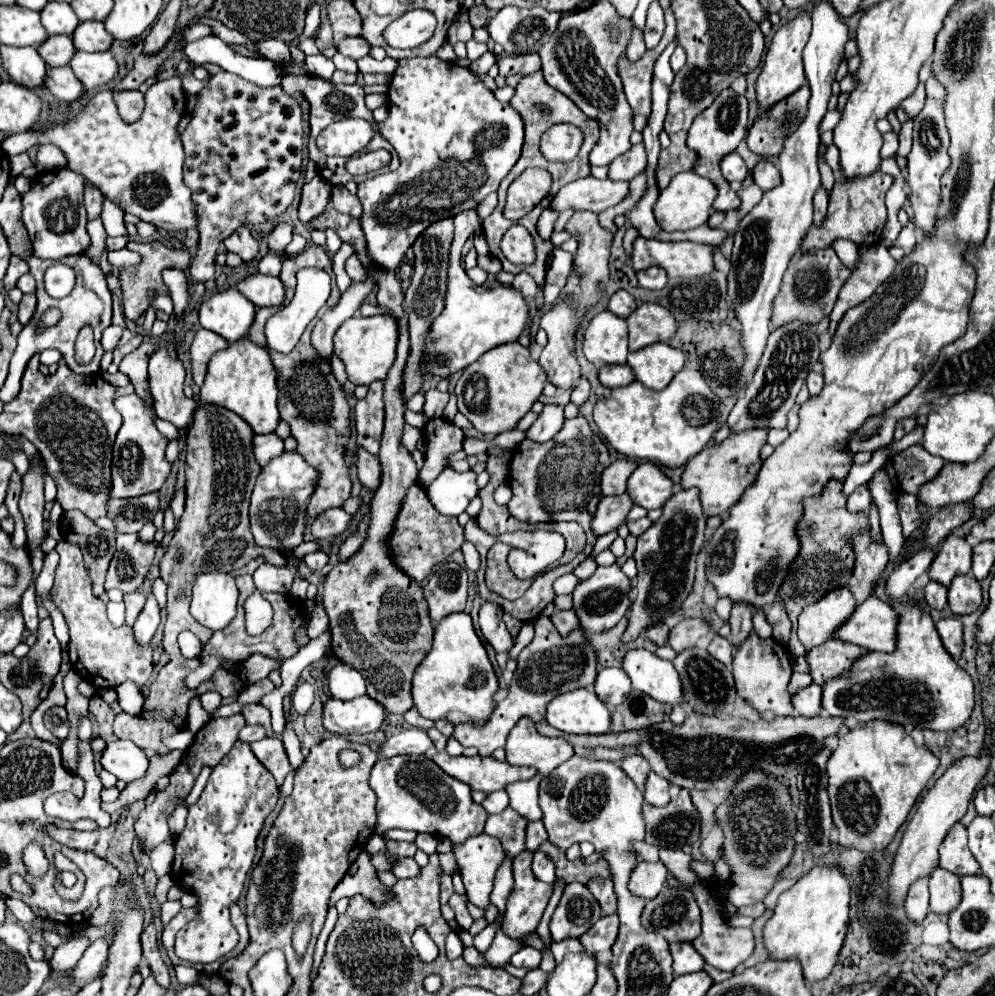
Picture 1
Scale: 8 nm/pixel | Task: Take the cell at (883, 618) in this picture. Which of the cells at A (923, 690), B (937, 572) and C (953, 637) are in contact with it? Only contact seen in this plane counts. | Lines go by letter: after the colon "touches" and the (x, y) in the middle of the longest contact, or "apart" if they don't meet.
A: touches (896, 640)
B: apart
C: apart

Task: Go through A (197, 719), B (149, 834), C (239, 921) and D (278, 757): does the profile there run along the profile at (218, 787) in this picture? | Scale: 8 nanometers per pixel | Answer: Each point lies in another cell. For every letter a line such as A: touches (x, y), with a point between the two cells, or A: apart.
A: apart
B: touches (226, 753)
C: touches (234, 927)
D: touches (263, 765)

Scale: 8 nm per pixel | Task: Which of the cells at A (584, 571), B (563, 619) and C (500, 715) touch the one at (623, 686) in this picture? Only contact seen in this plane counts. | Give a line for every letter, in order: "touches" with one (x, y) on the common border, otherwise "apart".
A: apart
B: apart
C: touches (595, 677)

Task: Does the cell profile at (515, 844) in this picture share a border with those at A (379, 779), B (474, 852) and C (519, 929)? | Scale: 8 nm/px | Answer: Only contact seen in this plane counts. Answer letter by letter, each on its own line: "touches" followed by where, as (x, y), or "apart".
A: touches (484, 823)
B: touches (497, 839)
C: touches (519, 853)

